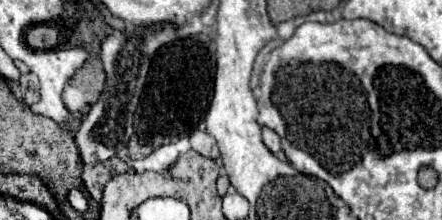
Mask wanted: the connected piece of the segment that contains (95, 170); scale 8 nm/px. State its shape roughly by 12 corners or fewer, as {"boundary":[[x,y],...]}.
{"boundary":[[109,163],[83,169],[83,183],[95,201],[117,173]]}

